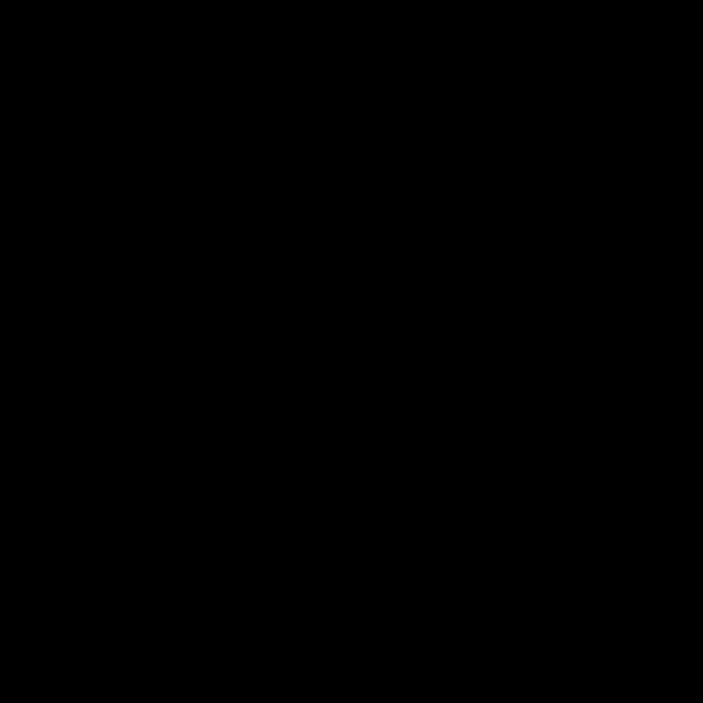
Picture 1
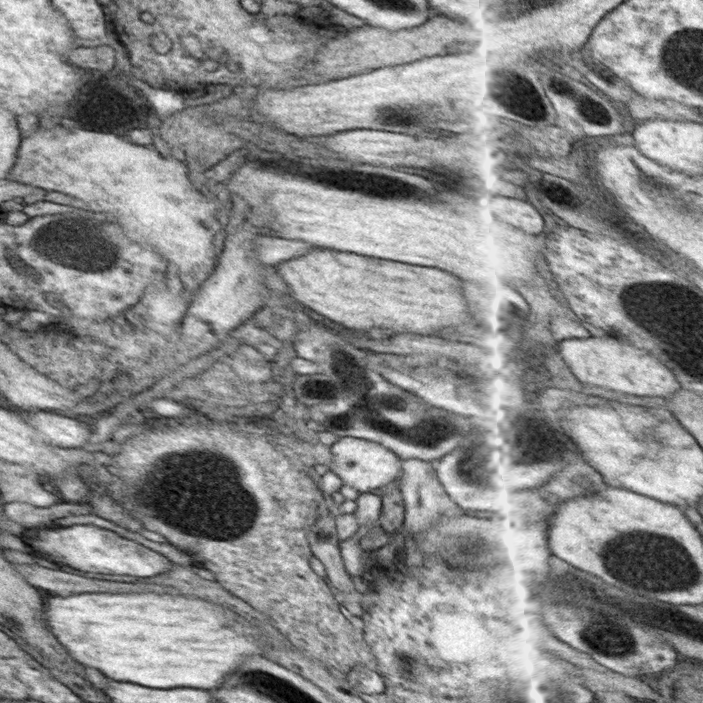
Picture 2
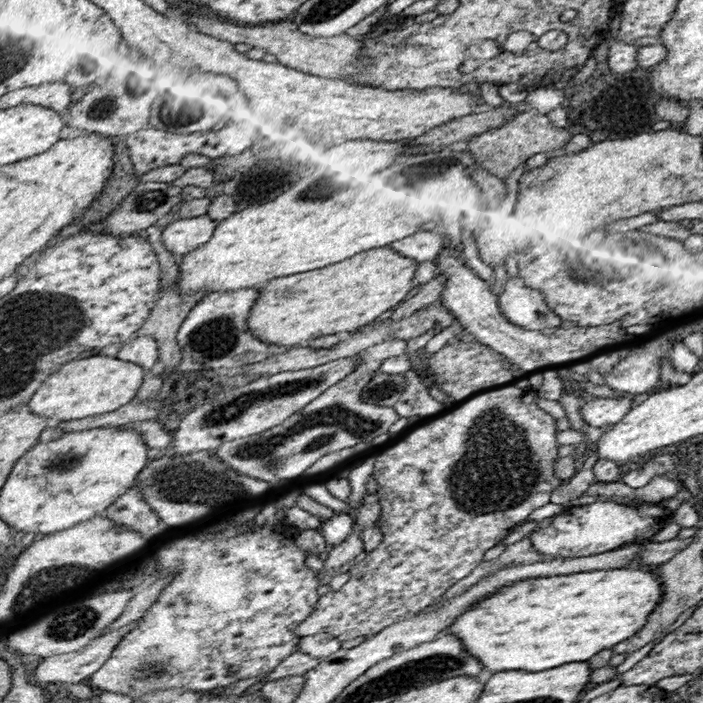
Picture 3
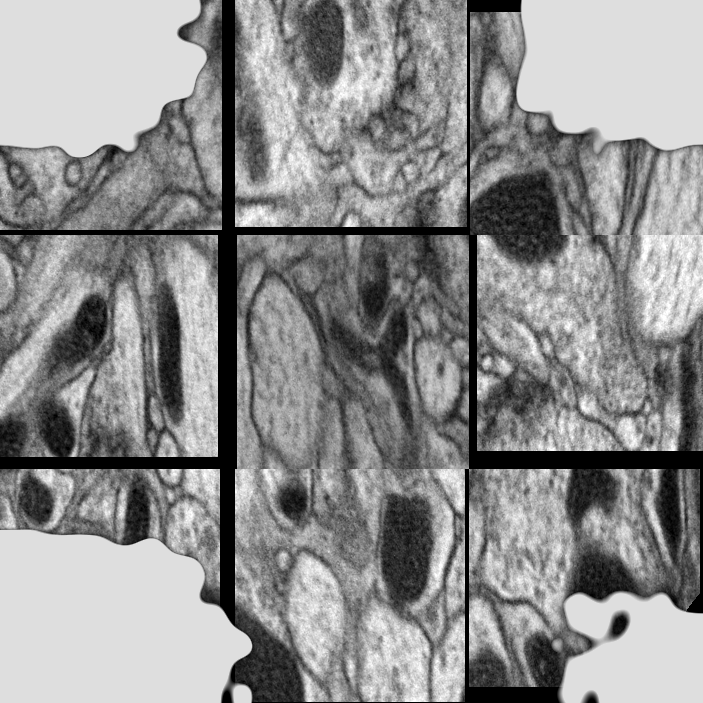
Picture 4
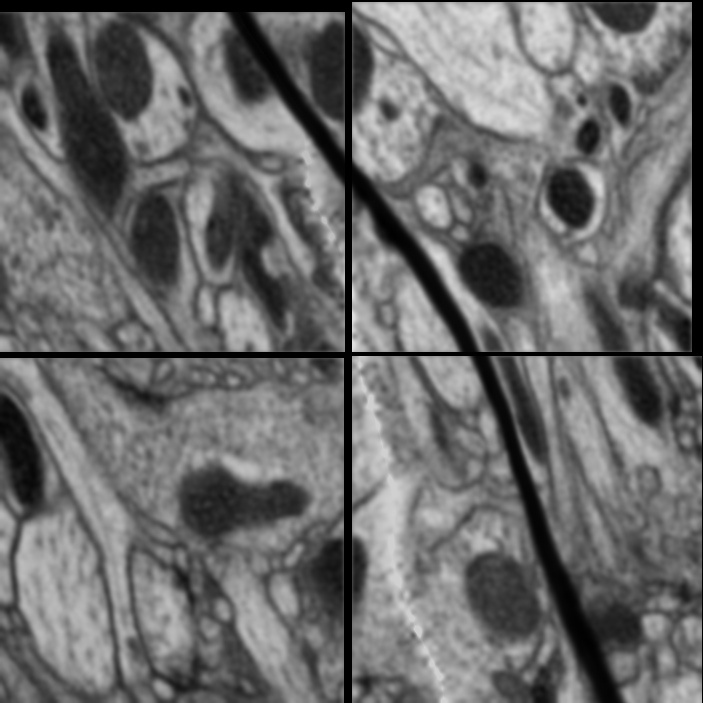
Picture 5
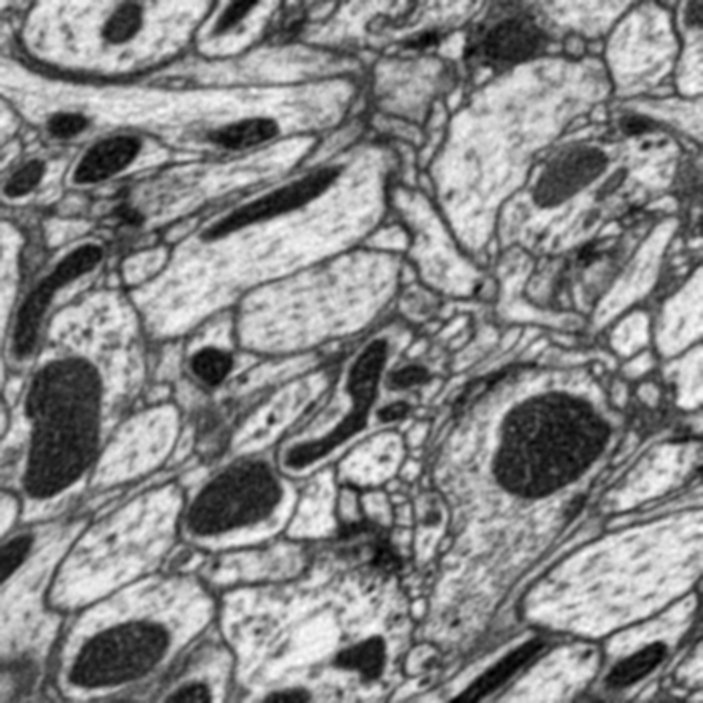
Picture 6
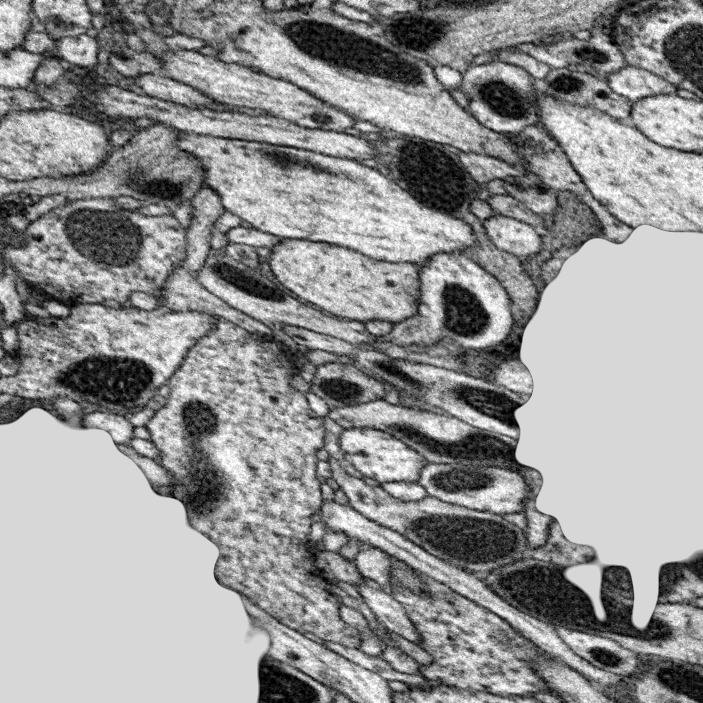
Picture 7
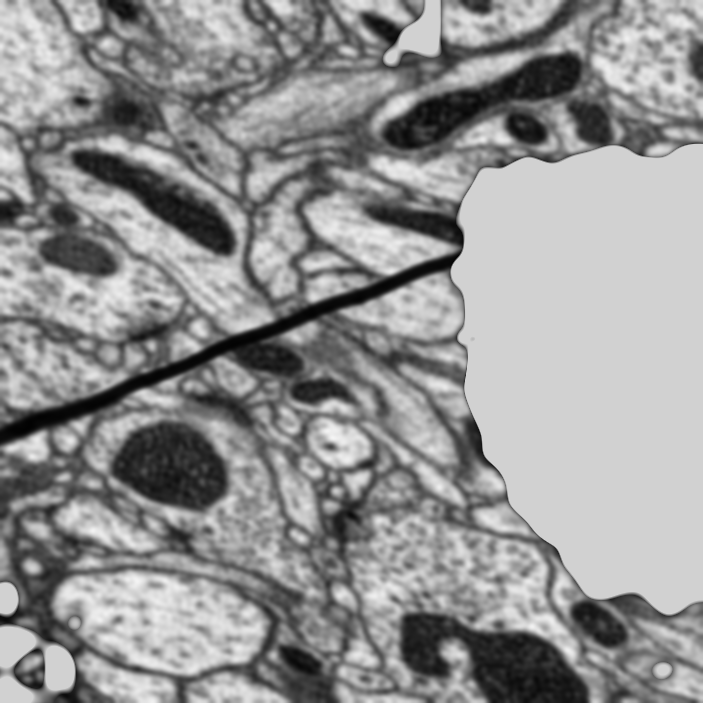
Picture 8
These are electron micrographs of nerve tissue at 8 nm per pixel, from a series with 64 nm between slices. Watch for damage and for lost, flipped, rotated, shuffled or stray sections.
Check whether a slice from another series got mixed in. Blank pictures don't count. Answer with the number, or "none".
none

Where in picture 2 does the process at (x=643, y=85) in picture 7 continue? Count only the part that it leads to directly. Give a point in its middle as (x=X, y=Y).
(x=640, y=109)

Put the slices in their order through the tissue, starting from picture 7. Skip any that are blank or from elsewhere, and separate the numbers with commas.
7, 5, 3, 2, 6, 4, 8

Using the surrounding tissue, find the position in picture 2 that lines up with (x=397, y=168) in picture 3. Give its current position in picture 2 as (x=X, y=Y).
(x=306, y=159)

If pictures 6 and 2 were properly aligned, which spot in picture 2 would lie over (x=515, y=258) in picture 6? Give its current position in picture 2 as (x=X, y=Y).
(x=153, y=308)

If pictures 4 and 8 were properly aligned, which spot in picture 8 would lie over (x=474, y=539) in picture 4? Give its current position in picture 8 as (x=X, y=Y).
(x=501, y=522)

